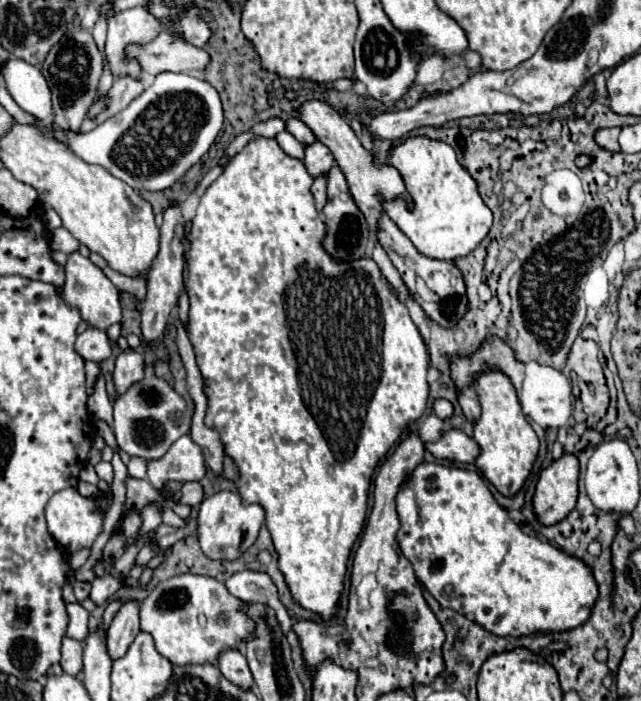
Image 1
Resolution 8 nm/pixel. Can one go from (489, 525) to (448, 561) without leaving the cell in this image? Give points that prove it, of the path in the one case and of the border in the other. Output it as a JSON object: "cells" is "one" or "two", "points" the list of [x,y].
{"cells":"one","points":[[485,560],[458,567]]}

